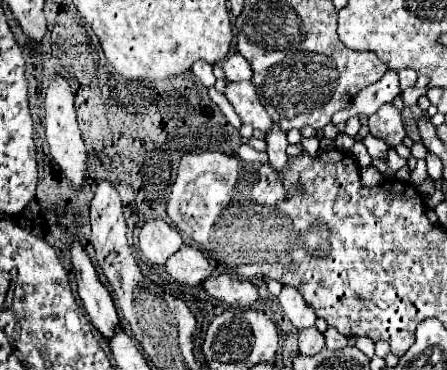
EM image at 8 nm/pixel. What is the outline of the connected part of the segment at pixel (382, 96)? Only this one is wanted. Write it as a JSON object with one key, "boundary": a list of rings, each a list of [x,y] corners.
{"boundary":[[[389,70],[389,72],[383,76],[383,80],[377,80],[375,84],[369,84],[367,88],[363,88],[363,90],[353,98],[353,102],[351,102],[349,106],[336,112],[332,117],[332,123],[336,125],[340,122],[346,122],[349,118],[359,116],[359,114],[371,116],[371,114],[375,114],[383,104],[393,102],[393,98],[395,98],[397,94],[401,94],[399,90],[401,90],[401,88],[399,88],[399,78],[397,78],[397,74],[395,74],[393,70]]]}

